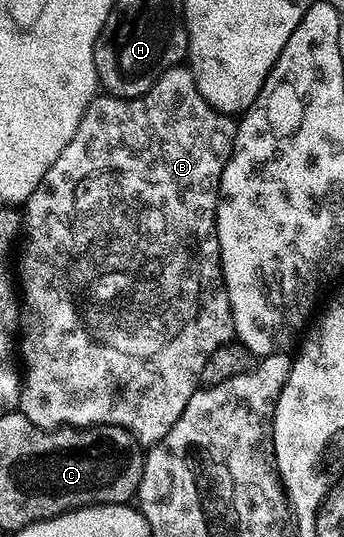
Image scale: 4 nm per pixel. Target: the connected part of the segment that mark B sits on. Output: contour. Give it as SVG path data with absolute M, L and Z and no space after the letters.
M183 64L175 65L170 71L166 71L157 79L154 87L150 87L150 91L146 91L142 95L137 97L97 95L88 104L88 110L82 115L82 123L78 123L78 131L74 131L74 139L70 139L70 143L66 143L66 147L62 147L58 159L54 159L54 167L50 167L50 171L46 171L42 183L38 183L38 187L28 196L22 209L22 245L24 241L24 250L20 253L20 269L18 265L18 289L22 294L22 332L18 337L18 357L22 362L22 384L18 409L19 412L26 415L26 419L30 419L30 423L43 429L59 429L61 427L89 429L92 425L113 425L118 429L125 429L141 447L151 447L158 444L162 435L166 435L166 431L170 431L170 427L174 427L174 423L178 423L178 415L182 415L186 403L190 403L190 395L194 395L200 385L202 367L206 367L206 359L210 359L210 355L214 355L214 351L218 351L218 347L229 344L236 337L230 299L224 286L224 272L220 262L220 244L216 230L216 208L220 202L220 180L222 179L222 171L232 154L236 126L237 122L229 114L220 113L213 105L206 103L206 99L202 99L202 91L198 91L191 68L185 67Z

